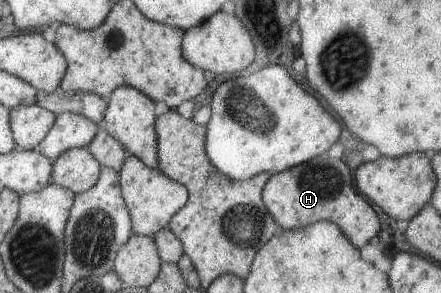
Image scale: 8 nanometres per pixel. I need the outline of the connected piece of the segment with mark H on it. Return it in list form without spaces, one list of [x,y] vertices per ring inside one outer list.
[[[326,152],[272,174],[261,190],[261,199],[280,230],[301,229],[316,221],[327,220],[334,223],[358,250],[380,229],[376,213],[362,195],[356,193],[350,169],[341,160],[329,158]]]

